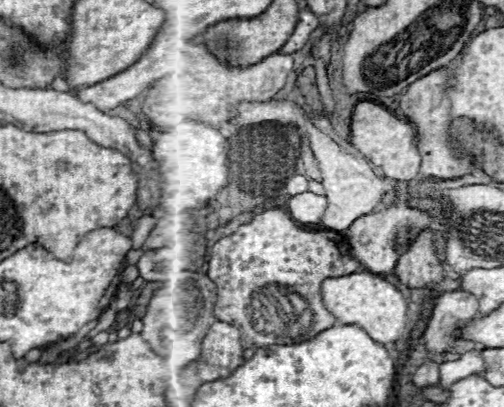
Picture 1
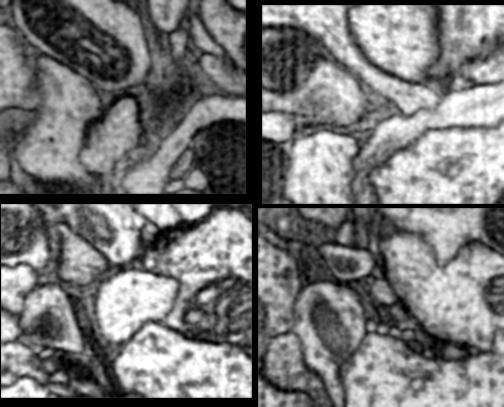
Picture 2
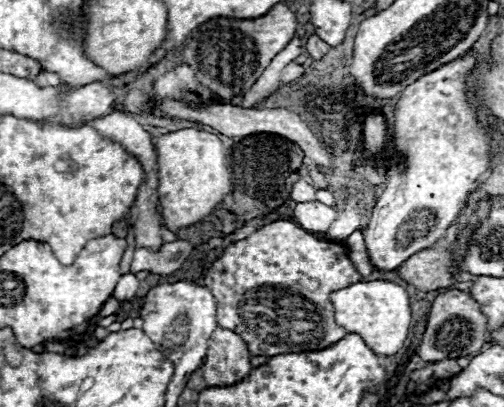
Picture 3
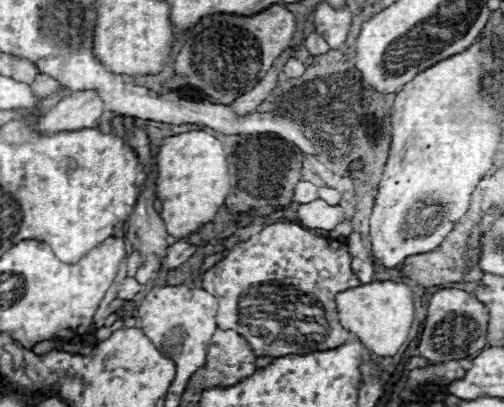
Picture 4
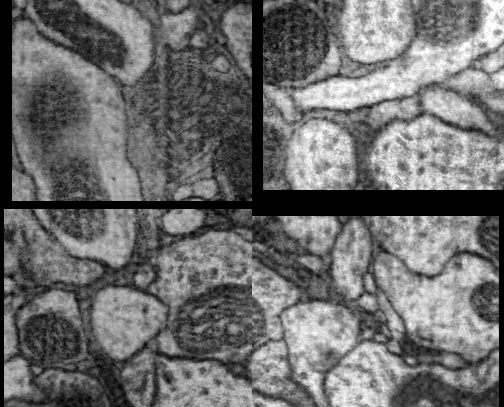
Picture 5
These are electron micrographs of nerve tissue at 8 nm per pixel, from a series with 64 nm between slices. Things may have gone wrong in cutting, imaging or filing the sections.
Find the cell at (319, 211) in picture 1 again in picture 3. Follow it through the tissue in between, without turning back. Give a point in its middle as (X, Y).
(316, 217)

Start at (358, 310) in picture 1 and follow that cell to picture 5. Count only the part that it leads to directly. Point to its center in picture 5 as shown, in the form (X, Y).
(122, 320)

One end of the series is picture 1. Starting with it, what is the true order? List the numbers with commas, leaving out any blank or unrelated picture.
1, 2, 3, 4, 5

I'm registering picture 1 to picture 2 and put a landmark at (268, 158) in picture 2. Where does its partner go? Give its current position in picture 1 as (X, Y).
(244, 147)

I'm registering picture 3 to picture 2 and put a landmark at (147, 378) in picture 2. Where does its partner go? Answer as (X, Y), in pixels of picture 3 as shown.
(357, 387)

